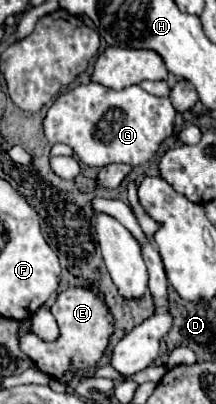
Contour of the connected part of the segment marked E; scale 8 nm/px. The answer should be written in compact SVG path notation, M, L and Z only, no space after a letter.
M87 283L85 287L69 287L67 291L63 291L57 303L51 307L51 311L57 319L61 335L55 341L47 343L39 339L33 331L29 331L21 337L21 351L35 363L39 371L43 371L53 379L65 381L67 375L77 371L87 371L103 357L109 339L113 335L115 321L103 301L103 295L91 283Z

